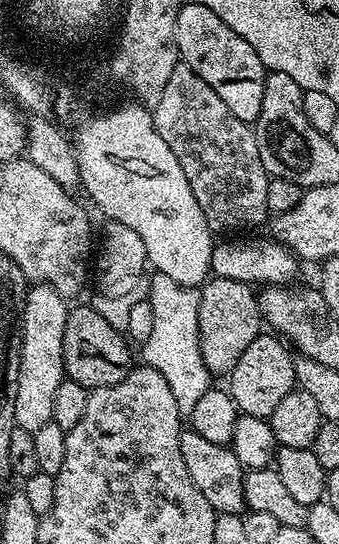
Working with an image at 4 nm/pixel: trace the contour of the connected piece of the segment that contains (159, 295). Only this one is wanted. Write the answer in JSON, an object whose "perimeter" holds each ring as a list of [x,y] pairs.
{"perimeter":[[[154,272],[149,278],[153,316],[153,330],[149,338],[140,346],[140,360],[151,366],[163,379],[167,379],[167,387],[171,387],[171,395],[175,398],[175,407],[179,407],[182,418],[192,418],[195,403],[211,387],[211,375],[201,358],[199,351],[199,299],[200,292],[192,285],[180,285],[168,275]]]}

